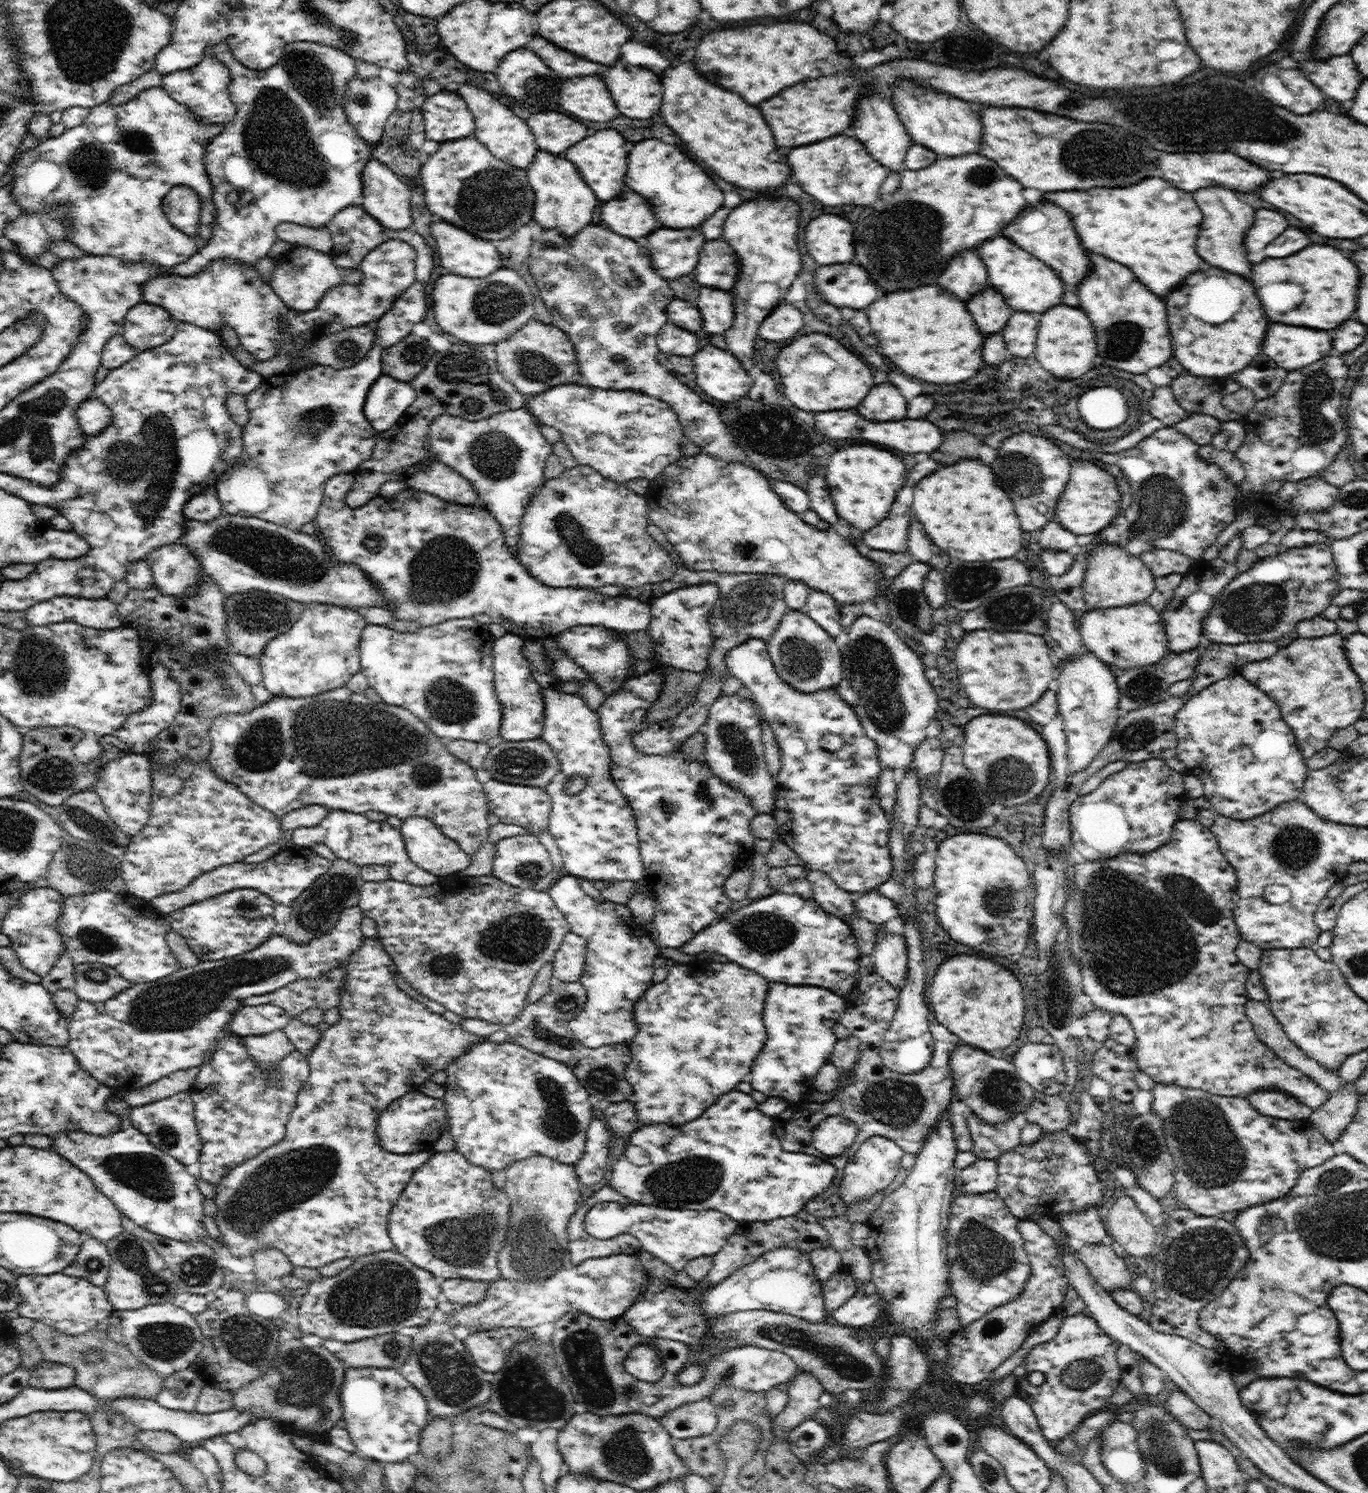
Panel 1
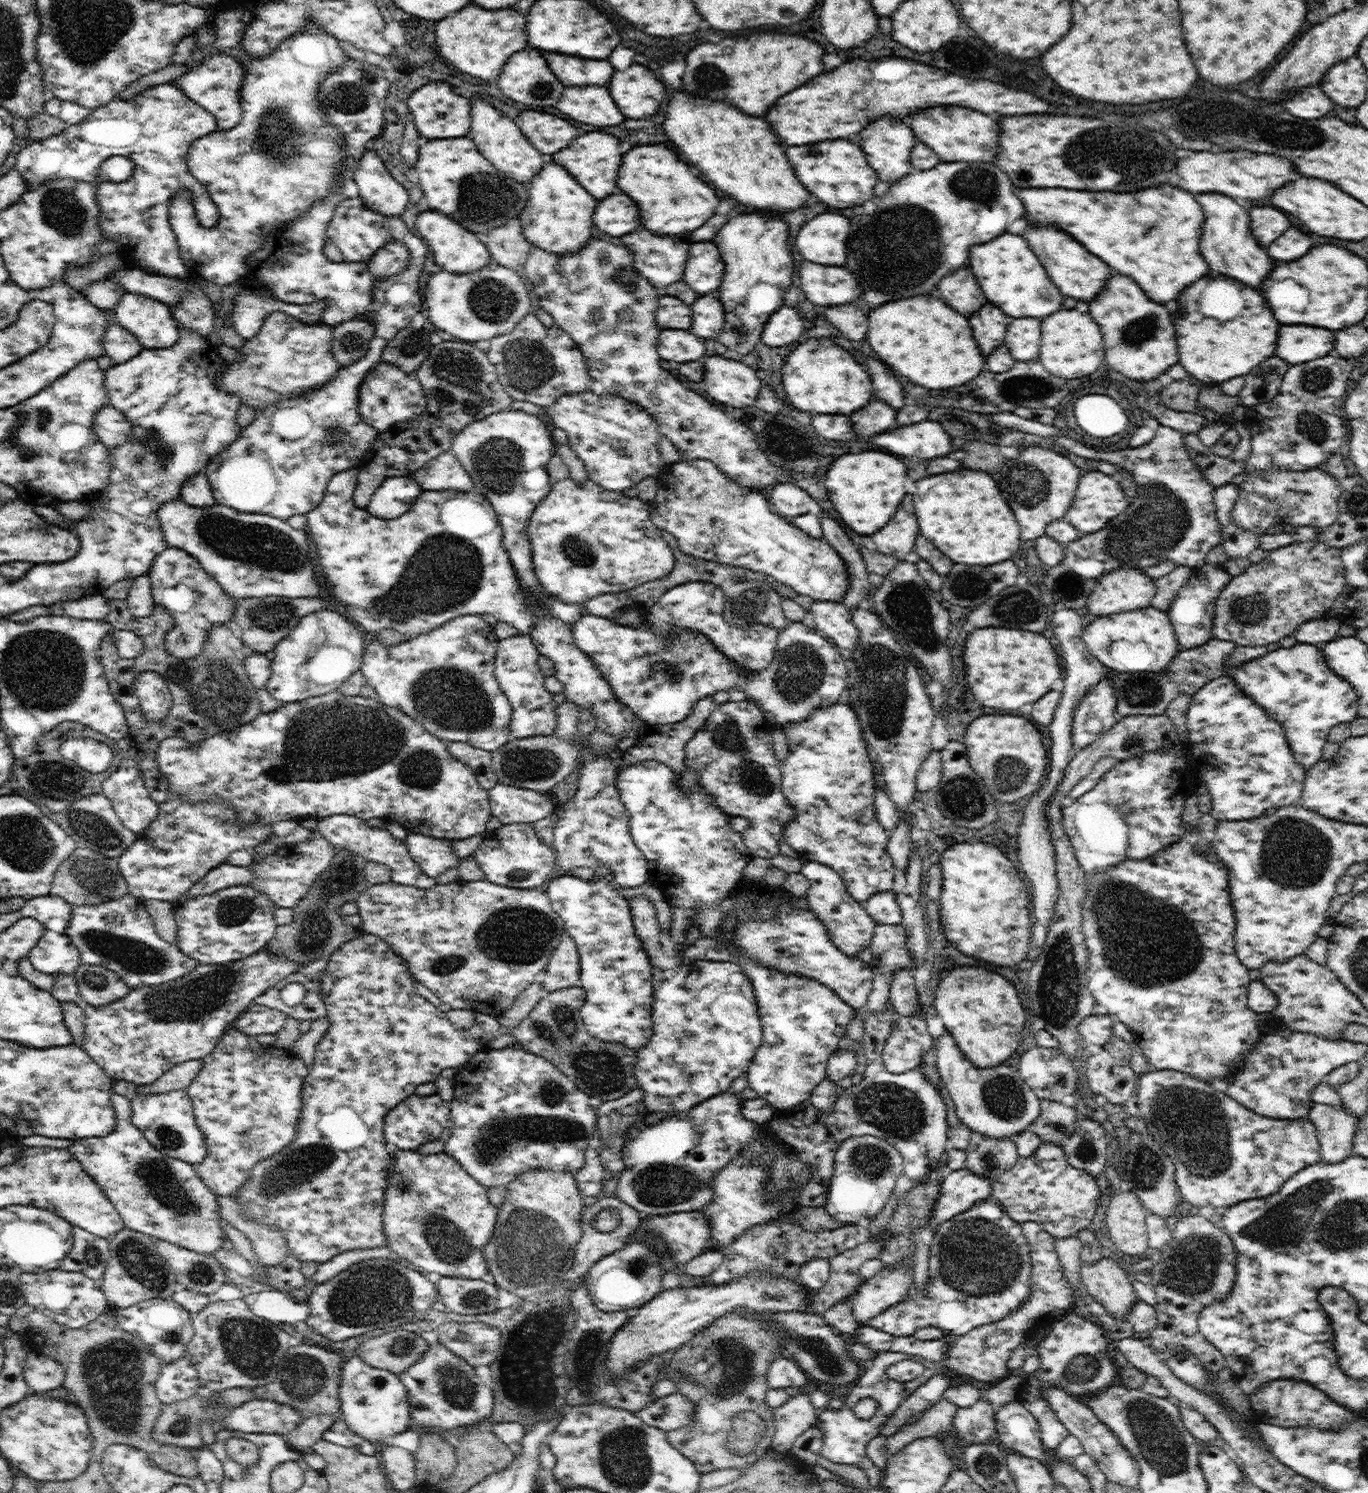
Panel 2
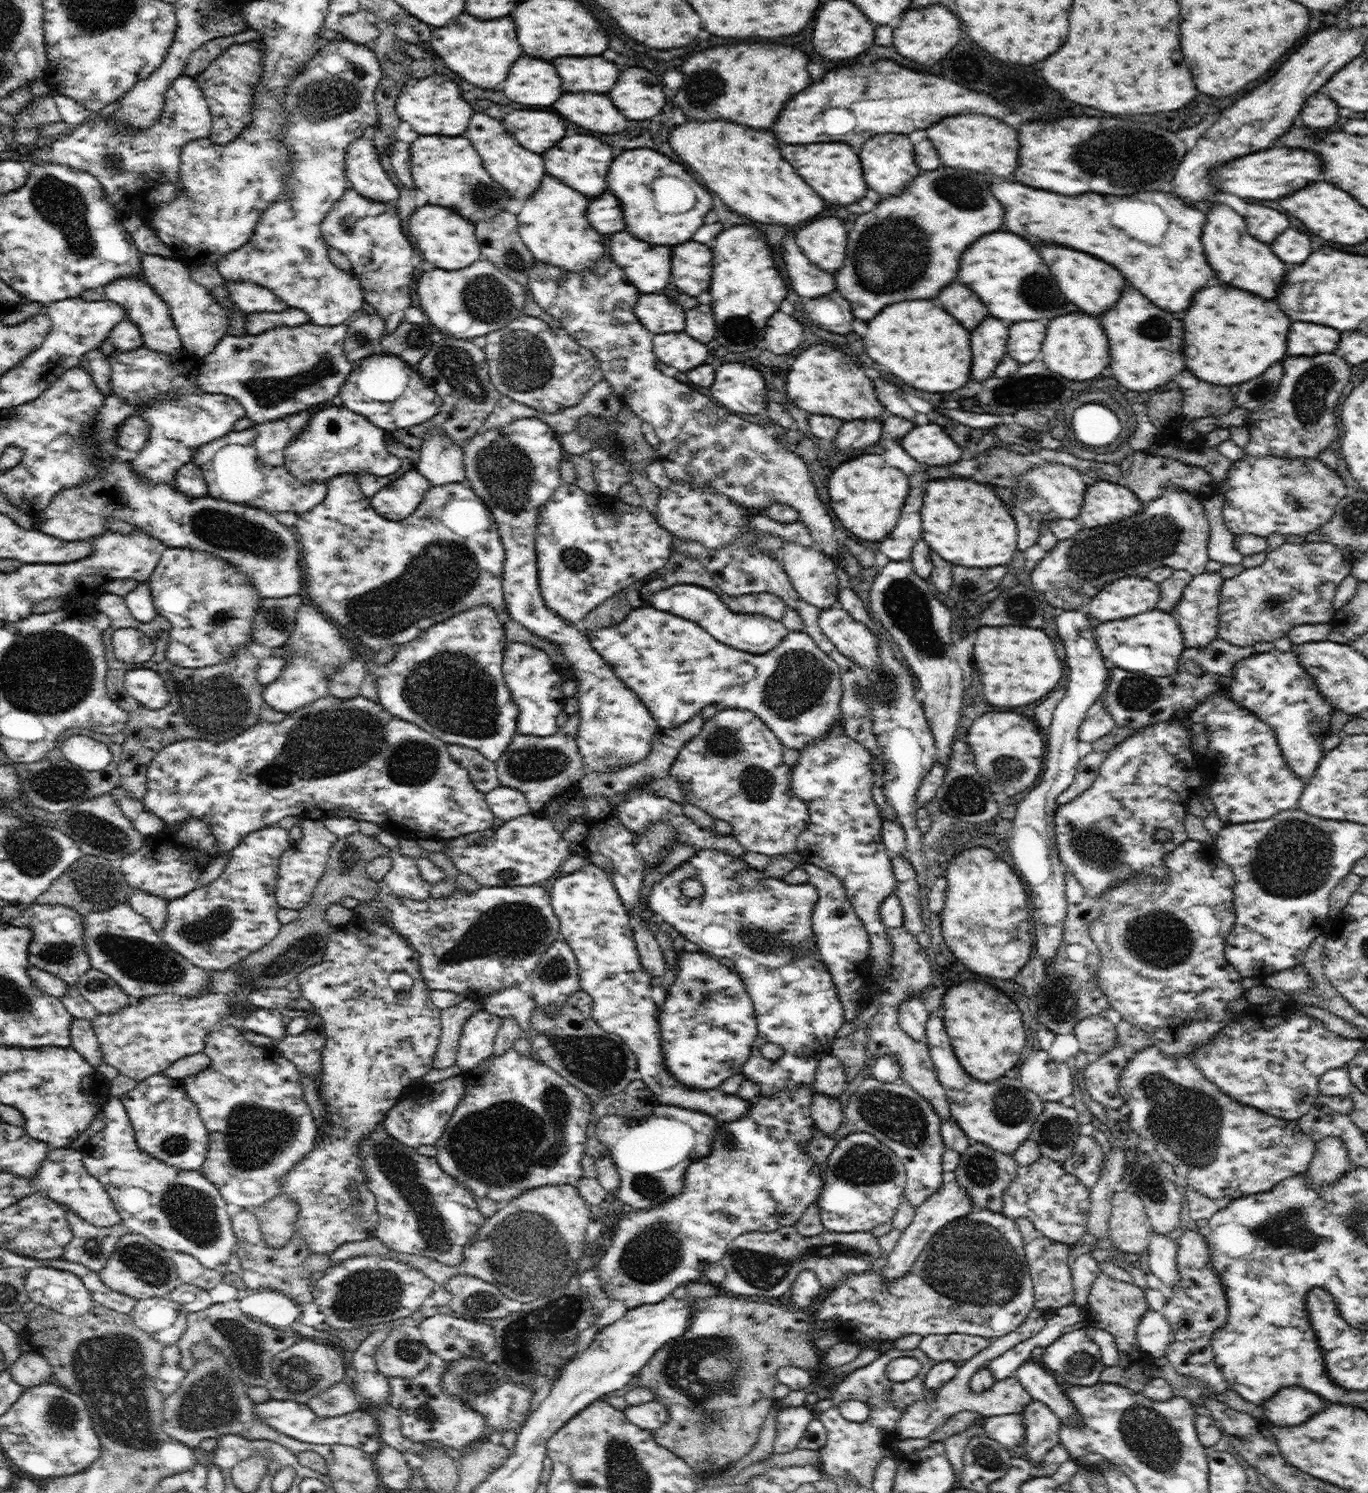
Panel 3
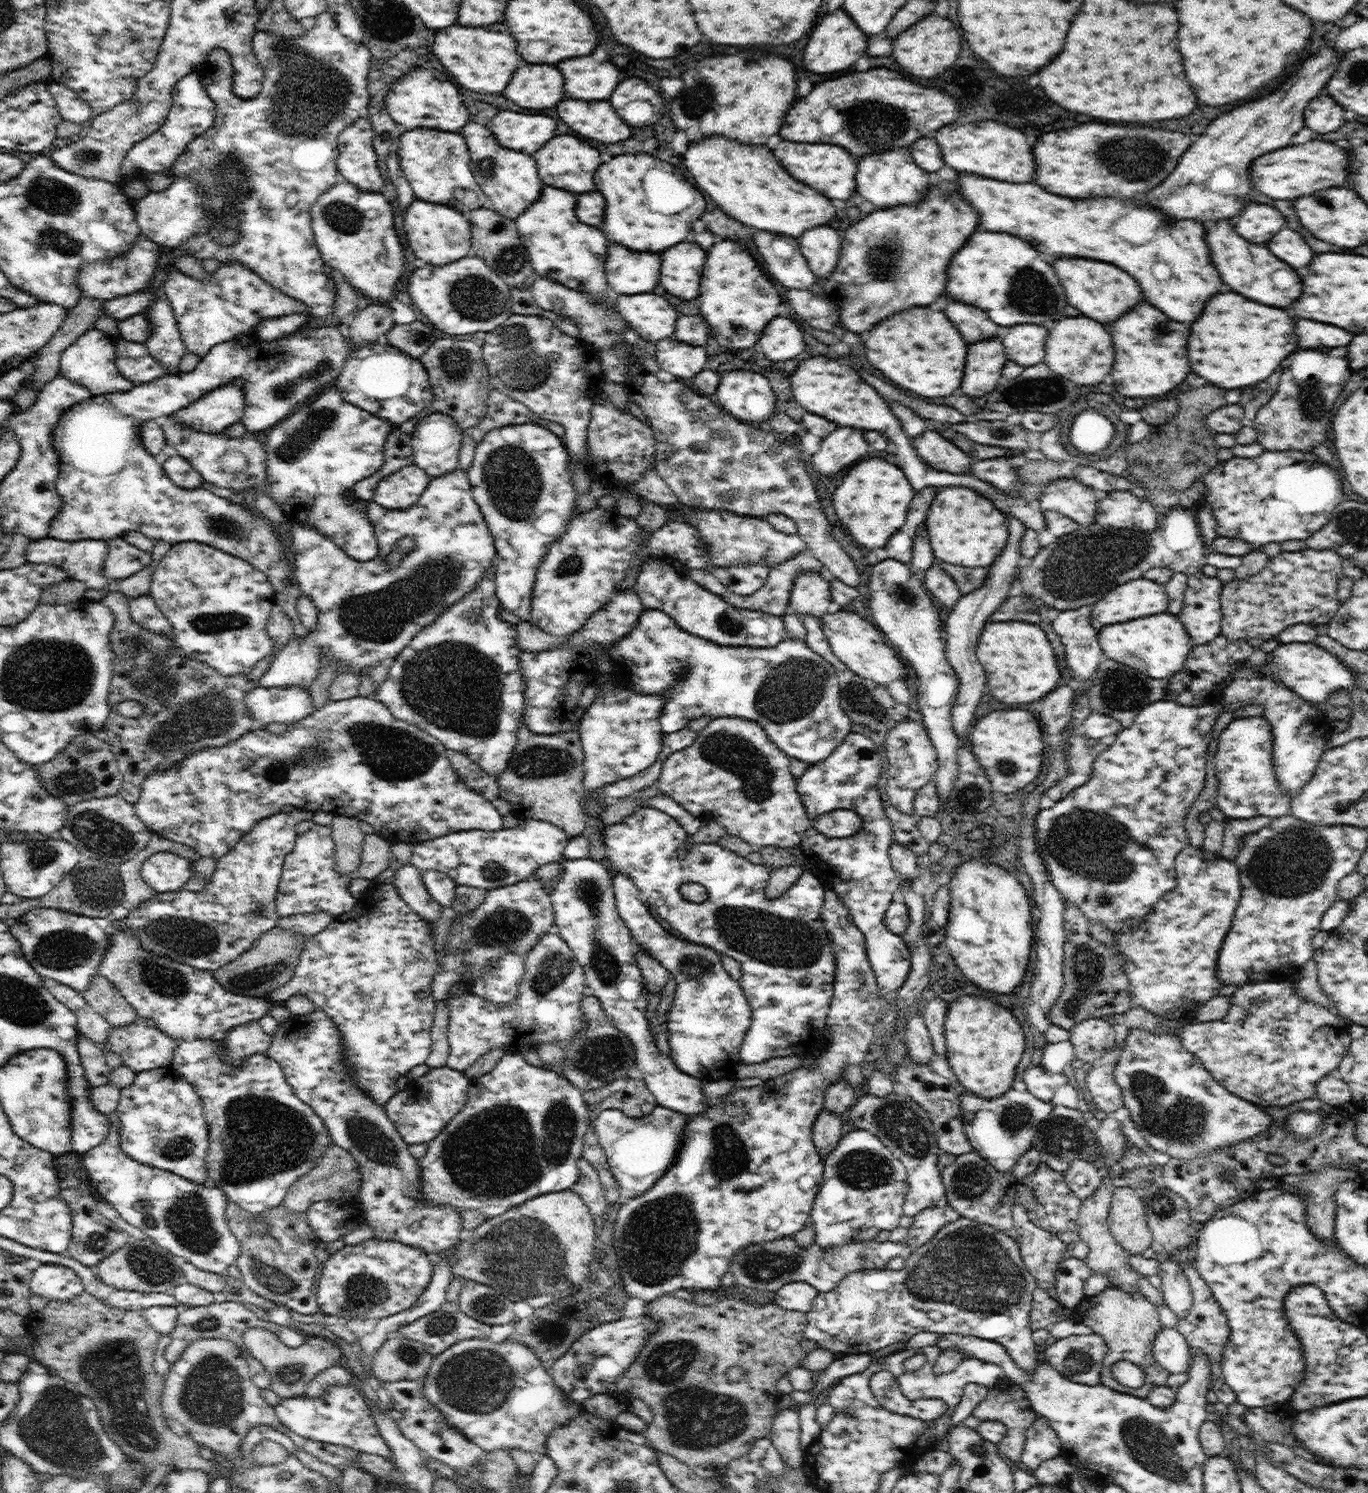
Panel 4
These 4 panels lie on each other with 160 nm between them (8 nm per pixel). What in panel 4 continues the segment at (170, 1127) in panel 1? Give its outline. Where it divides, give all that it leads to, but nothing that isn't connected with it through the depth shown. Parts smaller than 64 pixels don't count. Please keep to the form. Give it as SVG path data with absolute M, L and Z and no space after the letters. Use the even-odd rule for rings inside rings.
M171 1065L136 1074L134 1082L121 1089L114 1114L121 1126L120 1148L132 1160L157 1169L169 1170L194 1184L209 1183L206 1158L210 1130L203 1104L194 1087Z

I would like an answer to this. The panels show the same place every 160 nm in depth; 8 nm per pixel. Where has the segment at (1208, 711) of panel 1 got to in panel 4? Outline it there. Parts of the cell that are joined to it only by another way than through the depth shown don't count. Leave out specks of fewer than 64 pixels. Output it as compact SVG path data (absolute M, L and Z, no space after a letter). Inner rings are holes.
M1265 716L1236 717L1220 733L1216 751L1216 776L1218 776L1218 794L1216 806L1221 817L1252 818L1270 816L1272 819L1290 812L1291 796L1285 793L1276 778L1273 765L1273 734Z

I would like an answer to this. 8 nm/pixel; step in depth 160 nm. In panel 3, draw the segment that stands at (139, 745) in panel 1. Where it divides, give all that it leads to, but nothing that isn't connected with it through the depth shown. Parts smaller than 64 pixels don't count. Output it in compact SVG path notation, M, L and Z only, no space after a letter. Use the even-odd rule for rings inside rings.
M134 666L134 670L125 675L124 683L129 694L150 710L164 708L169 703L168 689L154 670Z

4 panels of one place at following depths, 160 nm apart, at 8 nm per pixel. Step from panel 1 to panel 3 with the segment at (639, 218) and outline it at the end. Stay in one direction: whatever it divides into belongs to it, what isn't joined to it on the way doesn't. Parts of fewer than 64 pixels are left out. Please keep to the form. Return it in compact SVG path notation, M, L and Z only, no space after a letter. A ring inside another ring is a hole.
M604 192L600 198L594 198L588 206L588 218L592 226L602 235L614 234L624 230L622 204L614 194Z

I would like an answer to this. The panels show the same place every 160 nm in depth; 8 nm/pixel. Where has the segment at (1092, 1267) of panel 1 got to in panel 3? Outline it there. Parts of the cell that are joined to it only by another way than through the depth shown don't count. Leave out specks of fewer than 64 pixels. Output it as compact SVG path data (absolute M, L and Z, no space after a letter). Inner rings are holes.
M1101 1272L1090 1285L1087 1306L1088 1308L1090 1307L1094 1316L1098 1316L1098 1322L1095 1326L1102 1330L1107 1330L1114 1336L1120 1354L1118 1366L1104 1368L1099 1380L1104 1383L1112 1383L1128 1388L1128 1390L1132 1390L1132 1392L1137 1394L1142 1393L1144 1386L1154 1377L1154 1375L1150 1374L1150 1366L1148 1366L1152 1364L1153 1360L1141 1349L1137 1343L1136 1336L1136 1327L1144 1313L1149 1309L1148 1302L1144 1297L1144 1289L1134 1283L1110 1278L1108 1274Z

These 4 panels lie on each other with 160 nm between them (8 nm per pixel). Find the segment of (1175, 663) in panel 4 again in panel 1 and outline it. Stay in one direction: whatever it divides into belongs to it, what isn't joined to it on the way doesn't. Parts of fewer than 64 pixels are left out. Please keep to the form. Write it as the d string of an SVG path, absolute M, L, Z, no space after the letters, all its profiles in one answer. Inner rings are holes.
M1146 602L1111 609L1090 610L1080 621L1082 642L1088 651L1096 654L1116 672L1136 666L1148 666L1162 660L1169 651L1168 639L1164 634L1165 623L1161 613Z

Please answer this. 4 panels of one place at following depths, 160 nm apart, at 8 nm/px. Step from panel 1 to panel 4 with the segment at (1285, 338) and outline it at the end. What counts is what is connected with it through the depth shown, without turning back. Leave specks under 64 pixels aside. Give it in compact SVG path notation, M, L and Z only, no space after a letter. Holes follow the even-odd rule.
M1298 320L1296 336L1302 348L1320 348L1320 346L1336 348L1346 346L1352 340L1350 332L1344 332L1338 326L1328 326L1324 322L1312 322L1312 320Z

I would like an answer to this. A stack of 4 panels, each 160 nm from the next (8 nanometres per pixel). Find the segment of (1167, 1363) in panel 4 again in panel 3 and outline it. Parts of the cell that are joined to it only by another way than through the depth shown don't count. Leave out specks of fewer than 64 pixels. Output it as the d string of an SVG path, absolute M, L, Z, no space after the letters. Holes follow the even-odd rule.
M1148 1309L1136 1327L1137 1343L1149 1358L1163 1358L1171 1345L1173 1334L1162 1311Z

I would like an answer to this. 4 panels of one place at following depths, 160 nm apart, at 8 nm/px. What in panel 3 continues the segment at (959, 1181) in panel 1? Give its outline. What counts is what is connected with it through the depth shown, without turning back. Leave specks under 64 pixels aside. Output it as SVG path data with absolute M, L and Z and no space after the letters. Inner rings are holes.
M956 1179L942 1185L934 1194L928 1196L916 1209L916 1215L914 1215L912 1222L905 1231L901 1232L894 1250L887 1256L886 1266L881 1269L881 1278L885 1280L885 1282L896 1280L897 1278L904 1278L909 1274L909 1270L919 1257L924 1245L926 1245L945 1224L968 1214L972 1210L975 1209L973 1208L971 1196L963 1186L960 1186L960 1183Z

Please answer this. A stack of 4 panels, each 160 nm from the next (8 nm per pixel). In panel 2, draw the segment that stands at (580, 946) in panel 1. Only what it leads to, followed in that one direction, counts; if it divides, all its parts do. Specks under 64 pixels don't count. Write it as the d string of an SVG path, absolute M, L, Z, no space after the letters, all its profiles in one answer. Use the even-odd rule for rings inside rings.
M564 933L560 945L552 952L539 981L548 992L581 986L580 956L572 937Z

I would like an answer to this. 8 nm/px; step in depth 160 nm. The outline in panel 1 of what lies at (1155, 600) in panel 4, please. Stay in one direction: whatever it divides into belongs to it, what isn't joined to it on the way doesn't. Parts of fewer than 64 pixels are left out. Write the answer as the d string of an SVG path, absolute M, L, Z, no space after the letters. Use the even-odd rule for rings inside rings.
M1102 544L1094 548L1085 562L1083 597L1088 610L1111 609L1146 602L1155 587L1155 576L1137 556L1130 555L1116 544Z

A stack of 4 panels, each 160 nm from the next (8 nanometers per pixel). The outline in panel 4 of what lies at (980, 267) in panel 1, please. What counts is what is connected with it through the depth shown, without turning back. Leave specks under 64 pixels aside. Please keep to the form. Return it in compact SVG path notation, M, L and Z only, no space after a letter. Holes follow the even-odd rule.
M948 300L946 304L946 316L952 320L952 324L960 330L960 334L964 336L964 340L968 344L984 340L984 338L992 338L1003 335L1002 329L993 320L988 318L988 314L972 304L966 302L956 302L956 300Z

